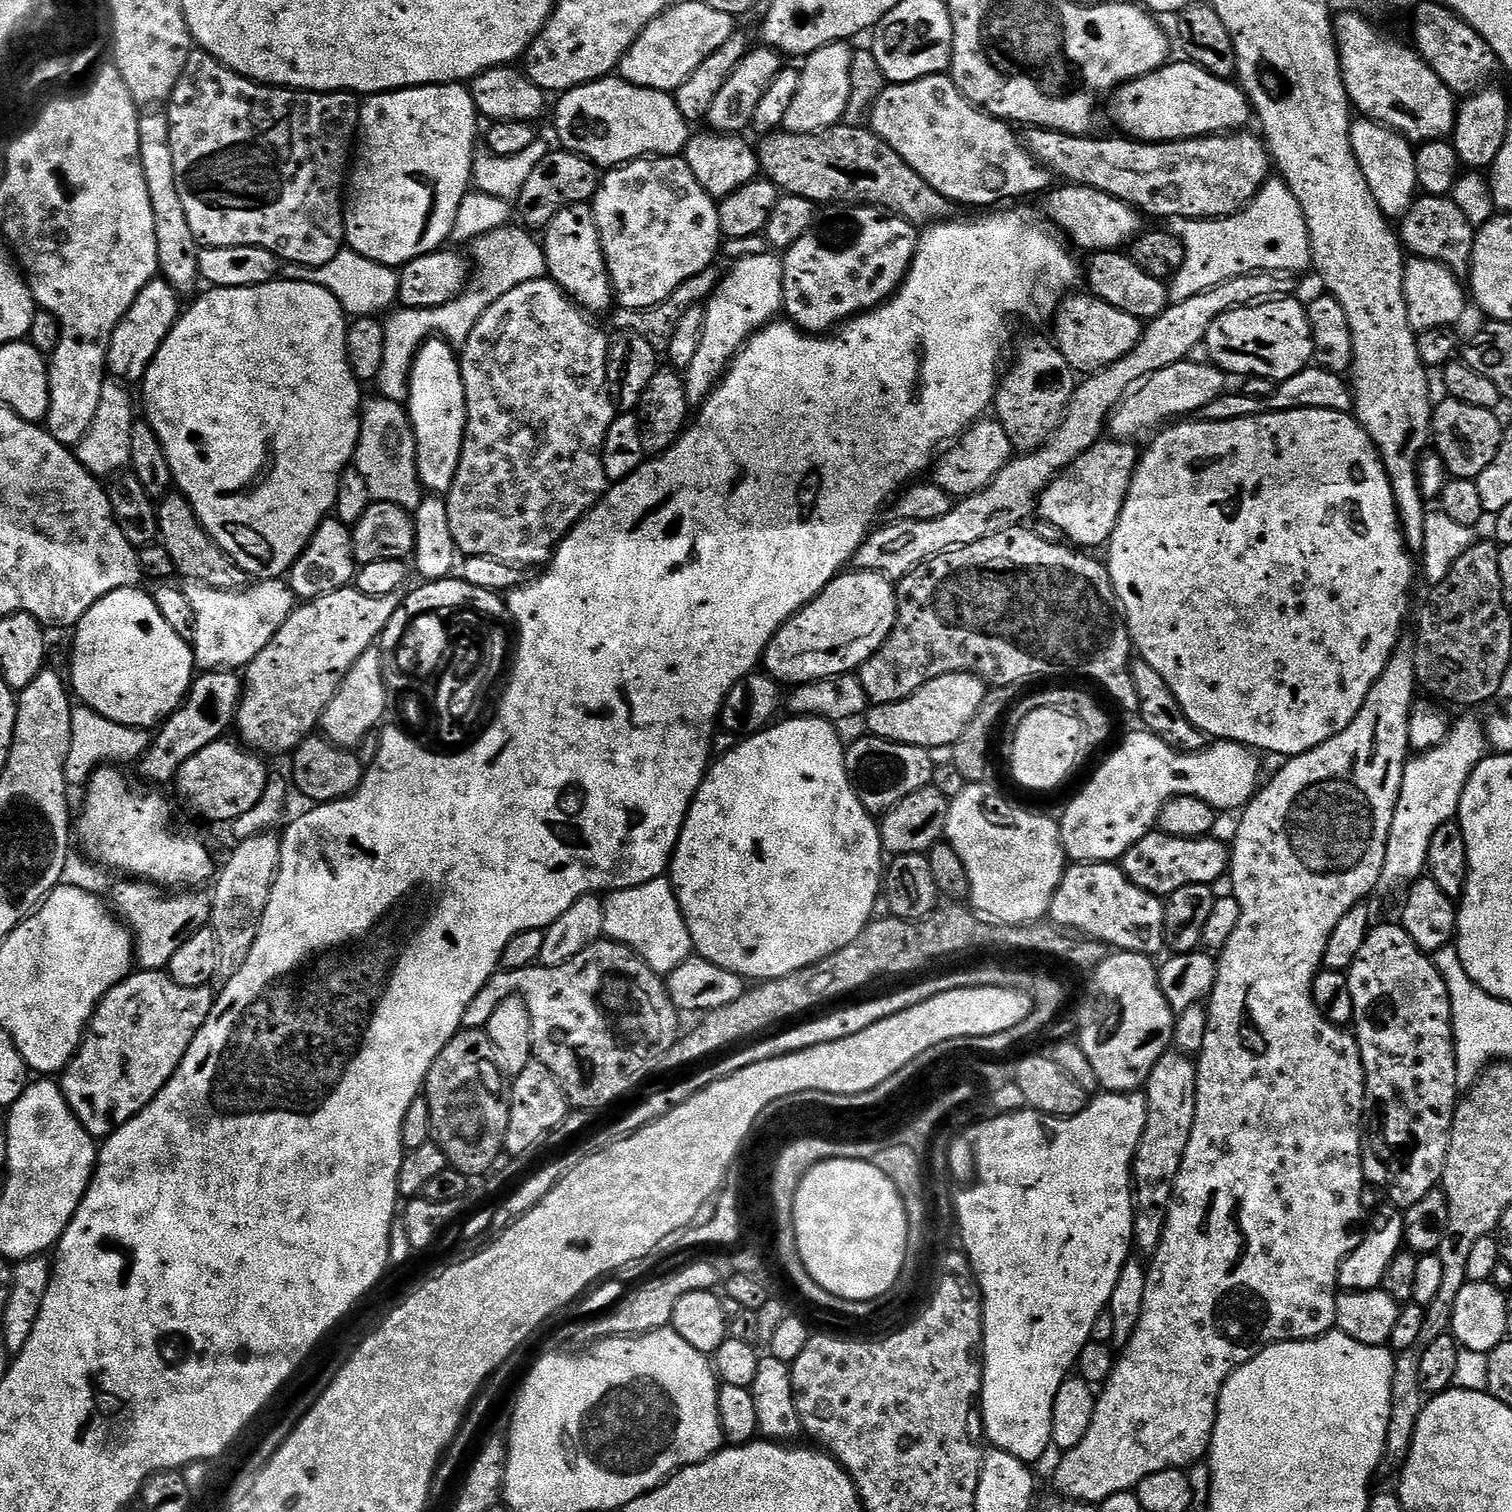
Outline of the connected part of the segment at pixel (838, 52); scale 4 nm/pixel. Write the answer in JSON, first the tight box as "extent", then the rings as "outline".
{"extent":[781,41,854,133],"outline":[[[845,41],[820,47],[802,64],[798,96],[786,112],[781,127],[792,133],[812,133],[839,123],[847,110],[850,98],[850,70],[854,56],[853,47]]]}

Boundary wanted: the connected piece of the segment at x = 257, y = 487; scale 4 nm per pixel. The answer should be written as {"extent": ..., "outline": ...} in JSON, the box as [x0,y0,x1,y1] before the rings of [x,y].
{"extent":[142,278,361,580],"outline":[[[277,278],[269,284],[255,284],[253,288],[212,288],[205,296],[197,295],[192,305],[183,309],[182,315],[170,334],[162,342],[158,354],[150,362],[142,381],[144,387],[144,412],[148,424],[158,434],[166,462],[172,471],[175,487],[194,506],[194,514],[212,536],[213,542],[249,577],[275,580],[283,577],[292,563],[304,553],[318,526],[335,509],[338,482],[345,468],[353,463],[356,443],[360,437],[361,381],[350,370],[346,354],[346,334],[349,321],[344,307],[317,284],[301,280]]]}

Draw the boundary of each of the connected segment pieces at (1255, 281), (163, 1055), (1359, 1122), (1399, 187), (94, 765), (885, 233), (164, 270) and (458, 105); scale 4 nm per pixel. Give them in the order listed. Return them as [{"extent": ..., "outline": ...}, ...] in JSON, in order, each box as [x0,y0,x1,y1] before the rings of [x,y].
[{"extent":[855,272,1296,582],"outline":[[[1251,272],[1238,278],[1230,278],[1218,286],[1208,288],[1202,294],[1194,294],[1194,298],[1169,303],[1168,309],[1161,316],[1147,321],[1142,338],[1138,346],[1134,346],[1134,350],[1130,350],[1124,358],[1106,366],[1101,372],[1085,375],[1077,383],[1064,419],[1041,448],[1037,448],[1035,452],[1013,455],[1011,462],[981,492],[957,499],[946,518],[934,518],[932,522],[896,518],[893,519],[893,524],[881,523],[873,527],[856,551],[855,567],[861,572],[883,572],[889,580],[899,582],[905,574],[913,572],[931,556],[948,552],[952,548],[961,548],[982,538],[990,538],[990,534],[998,534],[1007,528],[1023,525],[1027,521],[1024,519],[1031,512],[1033,515],[1037,511],[1040,494],[1049,481],[1098,443],[1105,431],[1108,417],[1133,386],[1147,380],[1158,370],[1166,370],[1166,366],[1174,366],[1181,360],[1189,359],[1193,355],[1191,352],[1203,345],[1209,326],[1222,313],[1295,293],[1292,291],[1296,284],[1292,280],[1295,279],[1286,272]]]},{"extent":[58,970,214,1138],"outline":[[[136,970],[101,998],[80,1041],[80,1049],[58,1080],[70,1110],[93,1138],[107,1138],[118,1131],[164,1089],[166,1082],[170,1082],[186,1050],[190,1050],[190,1042],[194,1042],[198,1030],[208,1021],[214,1003],[212,990],[208,986],[178,986],[164,970]]]},{"extent":[1056,638,1418,1506],"outline":[[[1408,638],[1401,639],[1397,649],[1393,652],[1390,662],[1386,666],[1386,670],[1382,670],[1382,674],[1374,682],[1374,686],[1370,690],[1370,694],[1366,694],[1366,702],[1362,706],[1362,710],[1358,710],[1358,714],[1354,718],[1354,722],[1350,722],[1350,726],[1346,726],[1346,730],[1342,730],[1338,734],[1334,734],[1334,738],[1330,738],[1322,746],[1318,746],[1309,752],[1303,752],[1301,756],[1293,756],[1285,759],[1284,764],[1276,772],[1276,777],[1272,781],[1265,783],[1263,787],[1257,791],[1252,797],[1250,803],[1239,813],[1240,825],[1236,828],[1236,837],[1230,840],[1230,880],[1232,876],[1231,895],[1236,897],[1240,913],[1238,914],[1238,926],[1234,926],[1234,934],[1230,934],[1230,942],[1226,942],[1226,946],[1219,953],[1218,963],[1216,966],[1216,981],[1212,987],[1212,994],[1206,1004],[1208,1014],[1208,1025],[1206,1026],[1206,1034],[1202,1042],[1202,1050],[1198,1053],[1196,1060],[1196,1073],[1198,1074],[1198,1090],[1196,1091],[1196,1113],[1194,1114],[1194,1130],[1190,1130],[1190,1142],[1186,1142],[1186,1154],[1182,1158],[1182,1166],[1178,1170],[1178,1178],[1174,1186],[1174,1194],[1172,1201],[1168,1207],[1168,1217],[1166,1218],[1166,1226],[1162,1234],[1162,1242],[1158,1246],[1158,1250],[1150,1257],[1150,1263],[1147,1265],[1148,1277],[1146,1278],[1146,1298],[1142,1298],[1142,1318],[1138,1318],[1138,1326],[1134,1330],[1134,1334],[1130,1338],[1128,1344],[1123,1345],[1121,1354],[1113,1363],[1112,1373],[1108,1381],[1099,1389],[1096,1397],[1096,1405],[1094,1406],[1094,1418],[1090,1418],[1090,1430],[1086,1430],[1086,1438],[1082,1438],[1082,1442],[1078,1442],[1078,1446],[1067,1449],[1063,1453],[1064,1456],[1060,1460],[1060,1465],[1056,1468],[1056,1488],[1061,1497],[1066,1500],[1081,1500],[1087,1504],[1095,1504],[1097,1506],[1106,1498],[1110,1498],[1110,1494],[1118,1494],[1119,1492],[1130,1492],[1136,1489],[1138,1482],[1142,1482],[1142,1478],[1150,1478],[1150,1474],[1158,1474],[1158,1470],[1170,1470],[1171,1468],[1191,1469],[1191,1464],[1196,1464],[1205,1459],[1208,1454],[1208,1448],[1212,1445],[1212,1431],[1214,1430],[1214,1422],[1216,1421],[1216,1407],[1218,1406],[1218,1398],[1222,1386],[1227,1384],[1230,1374],[1234,1370],[1241,1368],[1246,1362],[1250,1362],[1250,1358],[1260,1355],[1260,1351],[1264,1348],[1271,1348],[1277,1342],[1282,1340],[1317,1340],[1319,1336],[1326,1335],[1327,1332],[1333,1331],[1336,1328],[1336,1298],[1338,1295],[1338,1285],[1340,1282],[1340,1267],[1342,1262],[1348,1256],[1349,1252],[1354,1247],[1354,1239],[1352,1240],[1352,1227],[1360,1220],[1360,1215],[1364,1212],[1364,1188],[1366,1189],[1366,1181],[1364,1178],[1364,1145],[1366,1136],[1362,1129],[1366,1124],[1366,1082],[1364,1081],[1364,1063],[1362,1062],[1362,1054],[1360,1047],[1356,1041],[1355,1035],[1351,1031],[1345,1030],[1339,1024],[1331,1024],[1329,1020],[1324,1019],[1324,1016],[1318,1010],[1316,999],[1312,997],[1312,983],[1316,981],[1317,972],[1321,971],[1323,965],[1323,952],[1326,950],[1326,944],[1331,937],[1331,932],[1338,925],[1339,920],[1344,914],[1356,904],[1367,901],[1367,896],[1371,892],[1375,893],[1379,886],[1379,878],[1382,874],[1383,863],[1386,862],[1386,846],[1387,838],[1390,835],[1391,822],[1394,819],[1395,807],[1398,806],[1399,791],[1402,790],[1402,780],[1404,765],[1410,759],[1410,747],[1408,743],[1408,735],[1410,734],[1410,716],[1412,705],[1418,699],[1418,683],[1415,670],[1415,654],[1413,652],[1413,641]]]},{"extent":[1350,118,1418,217],"outline":[[[1367,118],[1357,119],[1353,123],[1350,142],[1354,150],[1354,158],[1358,158],[1358,166],[1362,166],[1362,174],[1366,178],[1366,186],[1370,186],[1370,194],[1374,202],[1378,202],[1385,216],[1403,217],[1418,196],[1416,153],[1413,145],[1400,133],[1387,128],[1385,124],[1377,124],[1375,120]]]},{"extent":[64,707,150,786],"outline":[[[73,707],[70,718],[70,754],[66,754],[66,766],[64,767],[66,782],[69,786],[76,786],[76,784],[84,786],[99,768],[125,766],[124,764],[135,765],[149,748],[149,743],[150,732],[147,728],[127,728],[118,722],[110,722],[110,718],[102,718],[102,714],[98,714],[92,708]]]},{"extent":[783,206,918,334],"outline":[[[828,206],[816,217],[816,223],[808,229],[794,246],[783,253],[784,307],[783,315],[802,332],[828,334],[853,316],[876,308],[894,295],[904,283],[916,256],[918,243],[917,225],[903,216],[895,215],[875,206]]]},{"extent":[138,110,201,294],"outline":[[[148,110],[138,122],[138,154],[142,174],[146,178],[146,191],[150,194],[150,210],[154,210],[154,238],[158,238],[159,275],[177,294],[195,293],[200,278],[201,244],[190,230],[182,197],[178,195],[178,182],[174,178],[174,154],[170,150],[170,122],[160,110]]]},{"extent":[344,83,478,269],"outline":[[[463,83],[424,84],[421,88],[377,92],[361,103],[358,155],[350,168],[344,205],[344,239],[351,251],[399,269],[414,258],[443,249],[447,245],[444,243],[449,243],[458,218],[458,206],[462,206],[462,198],[468,195],[473,183],[472,163],[478,148],[476,120],[474,98]]]}]

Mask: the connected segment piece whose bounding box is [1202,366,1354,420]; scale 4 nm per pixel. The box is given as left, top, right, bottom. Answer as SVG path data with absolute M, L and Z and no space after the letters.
M1309 366L1290 378L1279 381L1268 396L1254 396L1243 391L1229 391L1202 409L1205 420L1237 420L1247 416L1264 416L1267 412L1289 412L1290 410L1334 410L1351 413L1354 408L1352 385L1341 373L1331 372L1319 366Z

